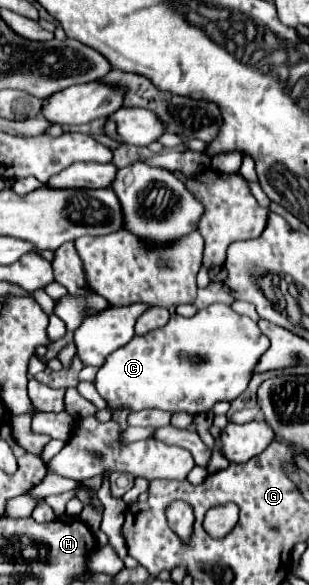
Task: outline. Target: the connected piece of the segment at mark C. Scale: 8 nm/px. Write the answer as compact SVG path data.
M213 303L189 319L173 313L165 327L145 335L135 335L127 345L115 349L99 367L95 389L111 409L163 409L171 415L181 411L199 415L209 411L217 401L233 401L237 395L241 395L253 375L255 363L267 347L269 339L259 331L255 321L237 315L229 305Z

